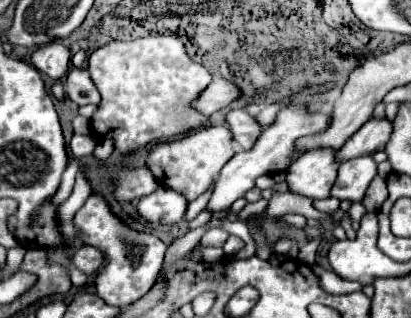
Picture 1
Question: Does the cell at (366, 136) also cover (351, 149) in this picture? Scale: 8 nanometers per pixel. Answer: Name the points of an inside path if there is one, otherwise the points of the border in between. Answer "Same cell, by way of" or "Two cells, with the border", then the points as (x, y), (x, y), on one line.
Same cell, by way of (359, 142)

